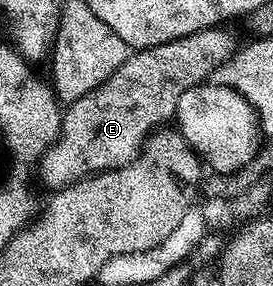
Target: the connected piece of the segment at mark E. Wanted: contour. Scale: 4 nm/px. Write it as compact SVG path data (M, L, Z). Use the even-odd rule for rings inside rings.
M212 27L199 30L166 45L154 45L150 49L135 51L128 56L118 71L114 72L109 80L103 81L94 92L88 92L82 99L69 103L61 115L58 136L38 163L38 175L40 174L41 180L49 186L49 191L63 190L64 187L72 186L84 178L107 170L116 170L132 162L142 151L151 134L165 125L166 120L171 121L175 117L180 96L186 90L203 83L217 66L232 57L238 42L224 30L227 29Z

